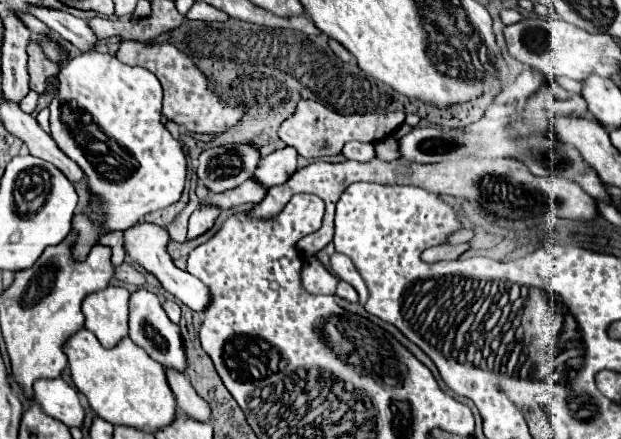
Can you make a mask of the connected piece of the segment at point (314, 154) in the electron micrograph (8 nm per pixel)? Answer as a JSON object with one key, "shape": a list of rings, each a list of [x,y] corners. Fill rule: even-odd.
{"shape":[[[300,99],[294,115],[290,115],[278,129],[278,137],[298,149],[298,153],[306,159],[320,159],[320,157],[332,157],[342,151],[342,145],[348,141],[380,141],[394,133],[394,129],[404,123],[404,113],[402,111],[392,111],[392,113],[354,113],[354,115],[342,115],[332,109],[326,109],[318,101],[310,99]]]}

